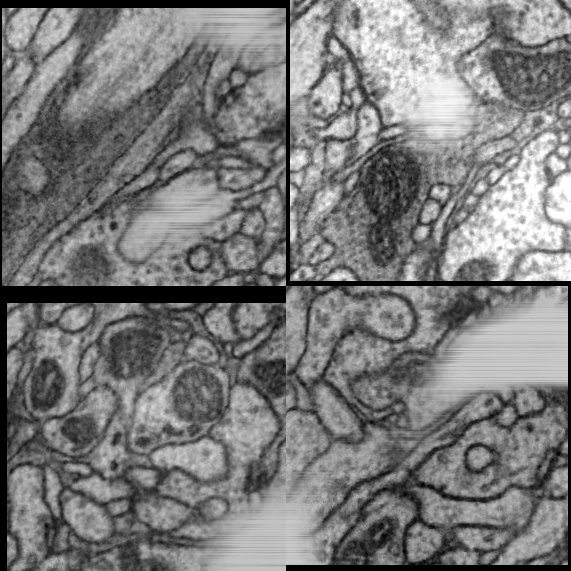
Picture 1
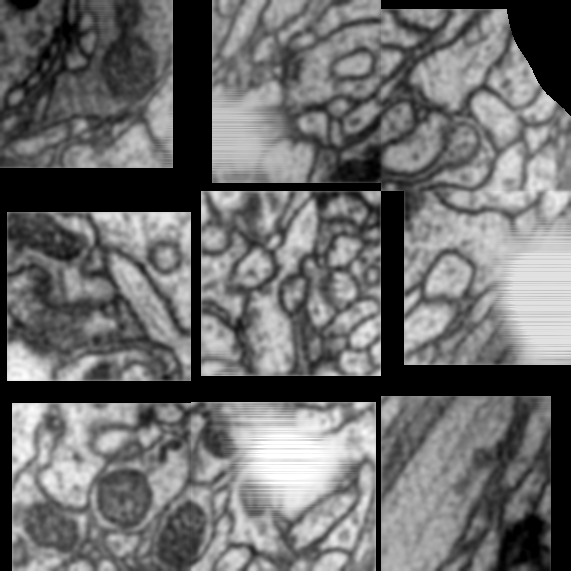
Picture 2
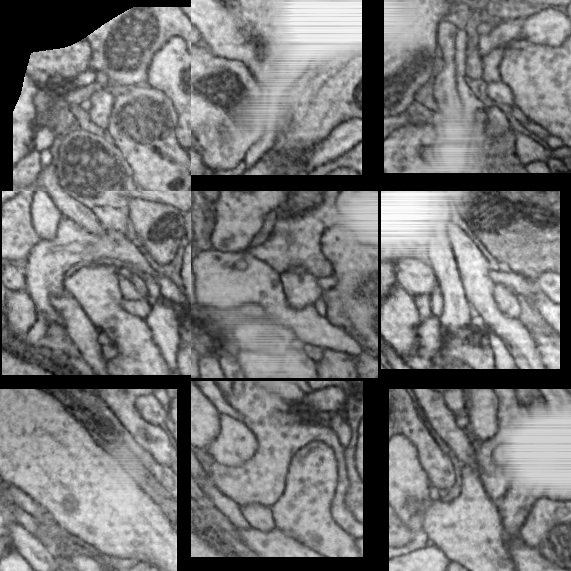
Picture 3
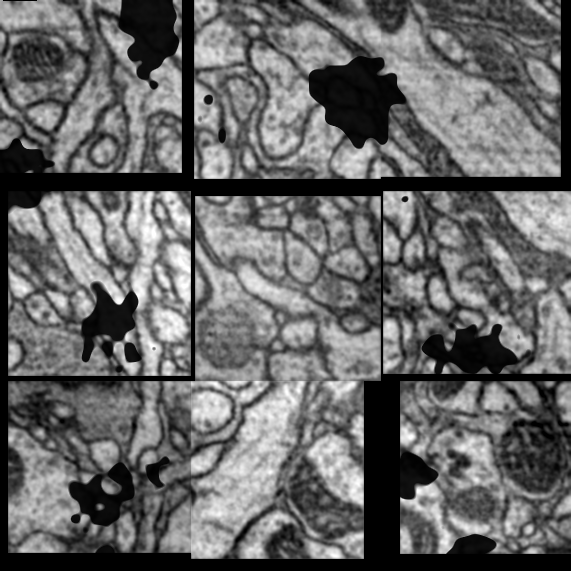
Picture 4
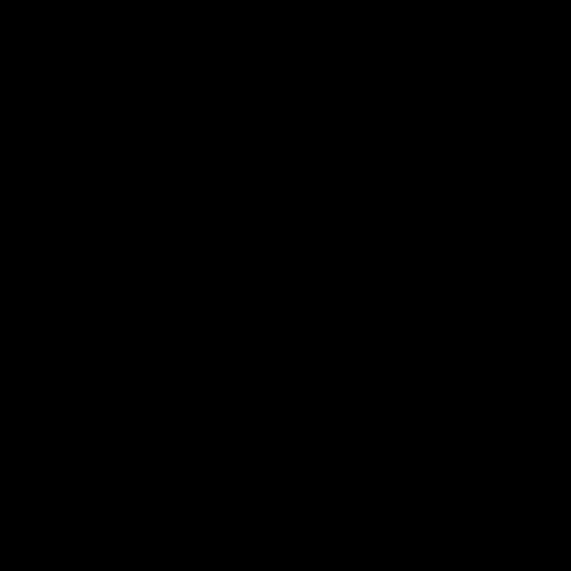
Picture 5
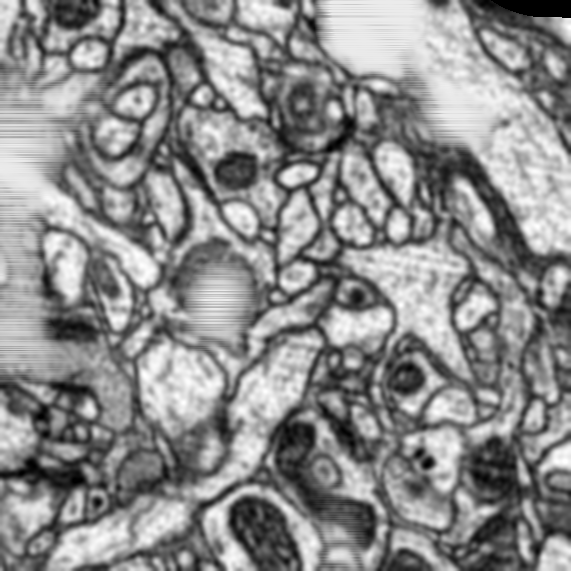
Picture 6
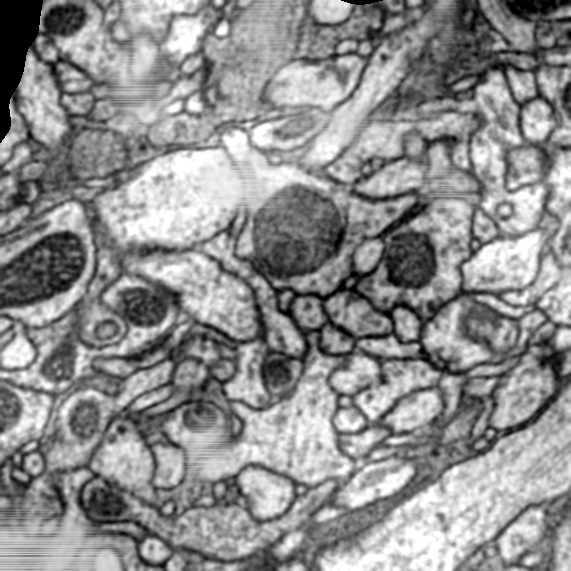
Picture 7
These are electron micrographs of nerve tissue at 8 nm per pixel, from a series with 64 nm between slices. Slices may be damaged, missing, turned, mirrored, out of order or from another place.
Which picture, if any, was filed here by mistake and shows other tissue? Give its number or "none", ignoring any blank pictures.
none

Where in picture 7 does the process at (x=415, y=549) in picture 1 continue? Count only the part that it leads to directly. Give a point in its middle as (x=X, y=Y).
(x=537, y=121)

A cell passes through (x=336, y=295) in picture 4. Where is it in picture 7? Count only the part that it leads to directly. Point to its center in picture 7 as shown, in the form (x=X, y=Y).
(x=333, y=341)

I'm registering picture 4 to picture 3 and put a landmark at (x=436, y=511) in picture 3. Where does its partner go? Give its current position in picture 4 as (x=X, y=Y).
(x=173, y=100)

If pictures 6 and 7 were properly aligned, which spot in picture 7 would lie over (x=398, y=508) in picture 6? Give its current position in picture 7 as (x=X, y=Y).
(x=66, y=405)

